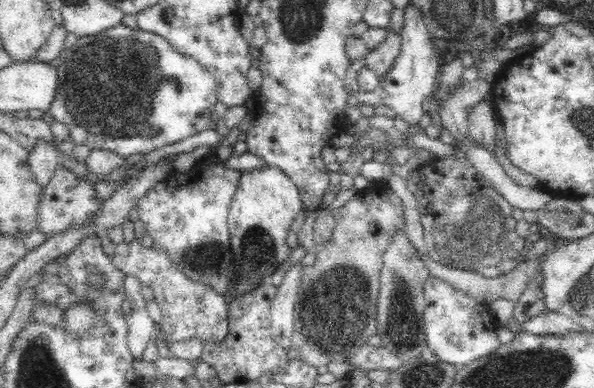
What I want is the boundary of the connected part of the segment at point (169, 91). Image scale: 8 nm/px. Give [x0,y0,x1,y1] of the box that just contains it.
[48,23,219,158]

